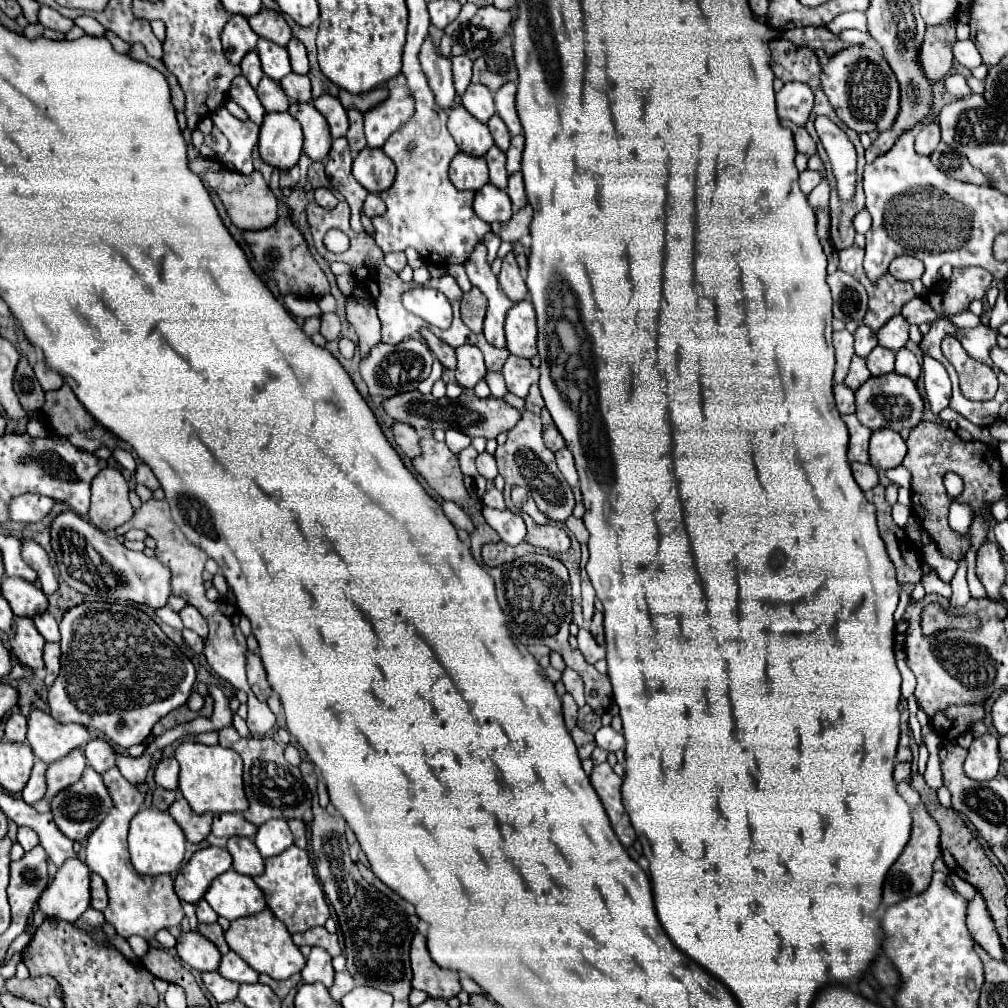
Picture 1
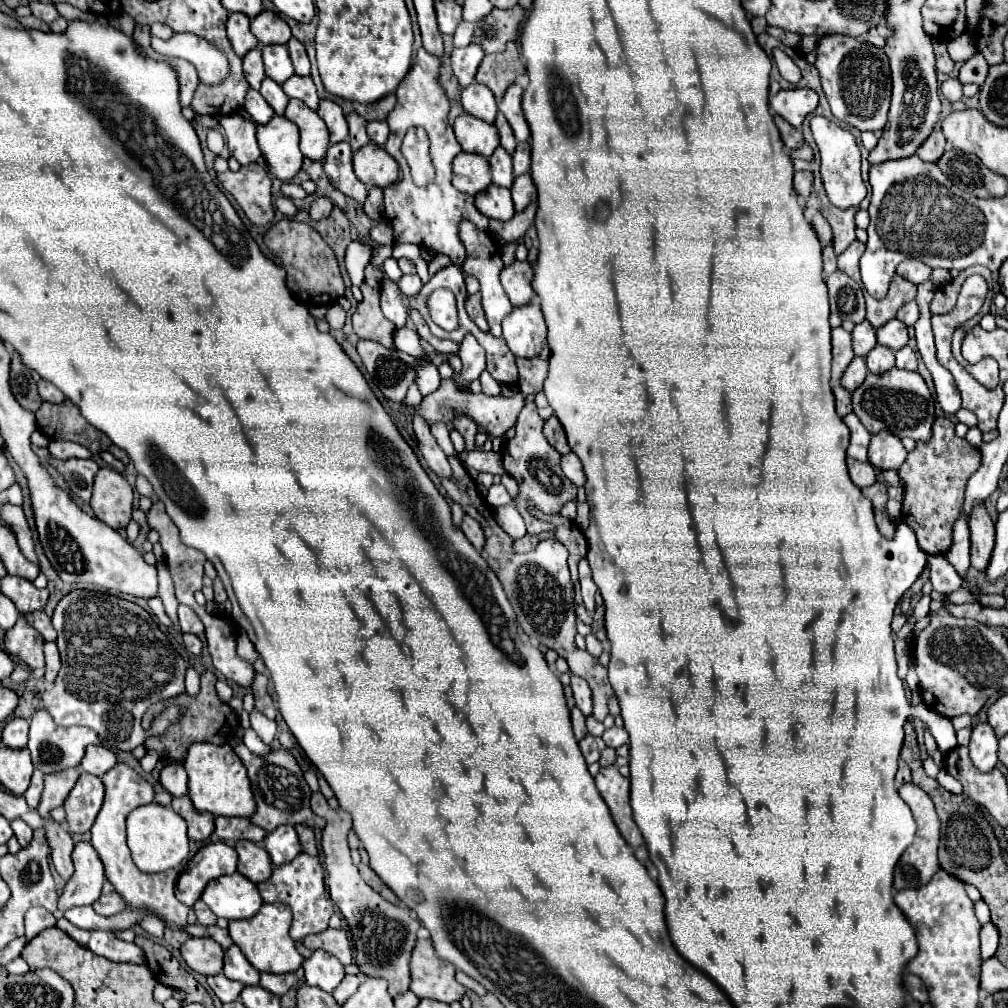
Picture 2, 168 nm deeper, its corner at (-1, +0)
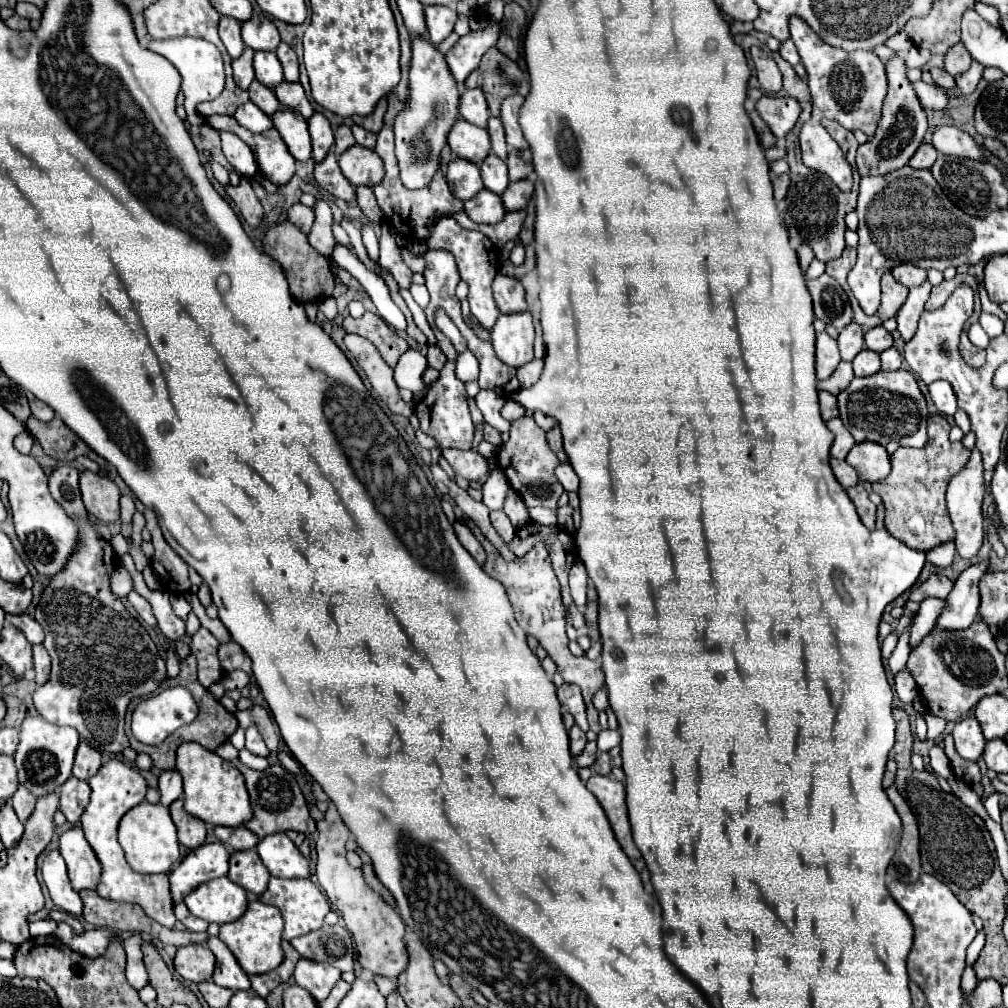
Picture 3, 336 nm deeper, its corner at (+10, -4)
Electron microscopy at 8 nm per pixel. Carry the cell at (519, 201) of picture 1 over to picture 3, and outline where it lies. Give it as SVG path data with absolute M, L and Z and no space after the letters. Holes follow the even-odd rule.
M519 180L519 182L511 182L501 198L503 198L505 208L509 212L513 212L513 210L527 208L527 202L529 202L531 196L533 196L531 180Z

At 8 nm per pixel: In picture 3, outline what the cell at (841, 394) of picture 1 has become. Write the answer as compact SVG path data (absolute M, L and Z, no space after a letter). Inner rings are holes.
M819 392L819 406L821 406L821 418L827 422L829 418L839 416L837 414L837 398L829 392Z

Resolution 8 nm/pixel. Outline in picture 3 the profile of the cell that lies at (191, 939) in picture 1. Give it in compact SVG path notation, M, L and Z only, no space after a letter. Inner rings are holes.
M189 944L177 950L175 970L189 982L211 980L215 970L215 956L205 944Z

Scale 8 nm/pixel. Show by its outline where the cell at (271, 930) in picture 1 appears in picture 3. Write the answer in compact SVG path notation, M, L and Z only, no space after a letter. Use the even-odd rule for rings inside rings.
M251 900L249 906L247 906L247 910L245 910L245 914L239 920L221 926L219 938L235 954L239 966L247 974L265 974L265 972L275 970L283 962L281 932L283 932L281 912L275 906L263 904L261 900Z

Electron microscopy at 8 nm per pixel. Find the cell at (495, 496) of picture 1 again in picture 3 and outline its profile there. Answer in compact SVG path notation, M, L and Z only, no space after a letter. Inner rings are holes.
M495 468L495 470L489 474L487 482L483 484L483 504L485 504L489 510L501 510L509 490L511 490L511 484L509 484L507 476L503 474L501 468Z

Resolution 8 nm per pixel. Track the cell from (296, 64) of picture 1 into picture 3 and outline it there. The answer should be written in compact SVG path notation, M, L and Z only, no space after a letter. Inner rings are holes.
M285 42L279 44L279 48L275 50L283 72L285 72L285 80L289 82L299 82L299 64L297 64L297 54L293 52L293 48L289 48Z

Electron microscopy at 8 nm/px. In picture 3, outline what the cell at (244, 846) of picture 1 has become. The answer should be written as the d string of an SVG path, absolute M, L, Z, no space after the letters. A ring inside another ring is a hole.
M245 850L245 852L231 854L227 878L231 882L243 886L247 892L261 896L267 890L267 882L271 878L271 874L269 874L269 870L265 870L265 864L261 862L261 858L255 850Z

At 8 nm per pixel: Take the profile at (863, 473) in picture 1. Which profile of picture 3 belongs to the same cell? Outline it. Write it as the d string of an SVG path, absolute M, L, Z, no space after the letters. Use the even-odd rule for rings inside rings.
M831 458L831 468L833 468L833 474L837 478L837 482L843 486L843 488L851 488L855 486L859 480L857 480L857 472L843 460L835 460Z

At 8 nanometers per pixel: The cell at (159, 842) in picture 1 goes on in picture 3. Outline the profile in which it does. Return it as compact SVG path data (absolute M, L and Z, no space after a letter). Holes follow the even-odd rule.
M145 800L121 818L119 844L125 850L129 866L141 874L167 874L173 862L179 858L179 840L175 824L169 816L169 808L161 804L149 804Z

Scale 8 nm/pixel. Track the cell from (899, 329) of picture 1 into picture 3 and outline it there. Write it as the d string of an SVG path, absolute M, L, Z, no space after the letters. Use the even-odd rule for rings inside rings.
M875 326L865 332L865 348L873 352L883 352L891 346L893 346L893 336L883 326Z

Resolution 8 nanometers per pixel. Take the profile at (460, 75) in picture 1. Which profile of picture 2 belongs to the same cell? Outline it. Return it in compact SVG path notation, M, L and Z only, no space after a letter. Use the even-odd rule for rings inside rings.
M470 44L466 48L454 48L450 60L452 60L454 76L462 88L466 88L474 82L474 74L478 70L482 58L484 58L484 52L476 44Z

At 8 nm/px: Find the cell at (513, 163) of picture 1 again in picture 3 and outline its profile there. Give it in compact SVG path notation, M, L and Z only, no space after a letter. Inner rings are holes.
M511 150L509 158L507 158L507 166L509 166L509 180L511 182L529 178L533 174L531 150Z

